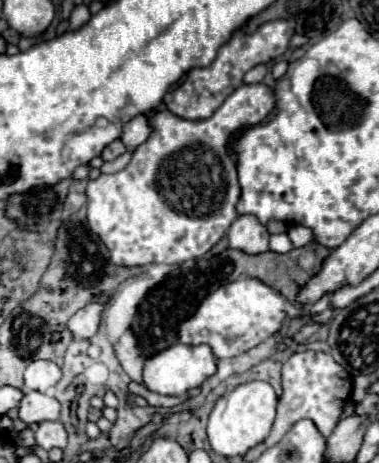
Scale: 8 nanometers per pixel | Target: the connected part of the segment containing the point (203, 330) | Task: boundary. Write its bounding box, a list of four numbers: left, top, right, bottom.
[179,277,287,357]

